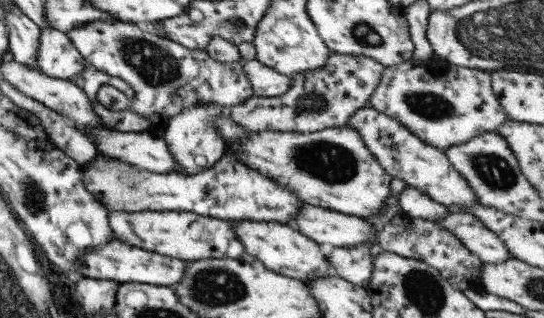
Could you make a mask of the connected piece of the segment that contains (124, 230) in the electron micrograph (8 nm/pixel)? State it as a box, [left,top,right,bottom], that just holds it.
[109,211,246,260]

